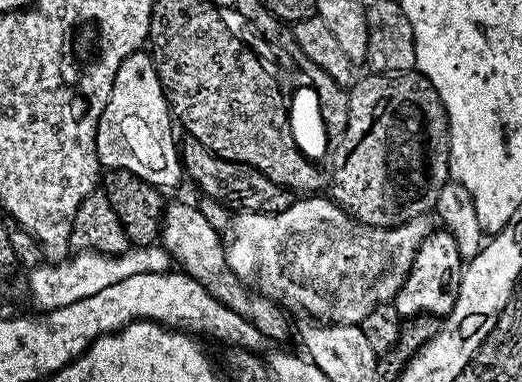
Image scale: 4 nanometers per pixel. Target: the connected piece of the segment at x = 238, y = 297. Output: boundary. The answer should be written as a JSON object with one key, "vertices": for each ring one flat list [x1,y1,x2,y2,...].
{"vertices":[[194,203,192,204,171,204,166,205,163,214,163,230,161,233,161,244,164,244,169,251,175,255,175,260,180,269,188,276,193,277,201,286,213,294,229,310,237,310,241,318,245,318,257,326,260,333,270,341,283,340,287,336,287,316,288,313,279,307,273,300,254,291,247,292,248,285,239,277,231,273,231,268,227,265,227,253,224,241,219,241,220,229,215,228,205,218,205,214,200,212]]}

